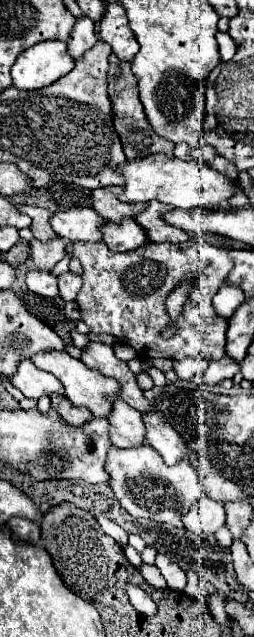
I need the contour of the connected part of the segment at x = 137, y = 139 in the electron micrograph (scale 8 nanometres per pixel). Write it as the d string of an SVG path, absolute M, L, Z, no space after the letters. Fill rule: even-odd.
M113 53L109 57L109 73L107 73L107 93L109 99L113 103L113 125L115 131L121 139L123 151L127 155L127 159L135 159L135 157L143 157L143 155L151 155L151 153L165 153L167 157L173 157L173 143L169 139L161 139L157 137L157 133L153 131L153 127L149 125L143 105L139 101L139 91L137 91L137 81L131 73L131 65L127 61L117 59Z

